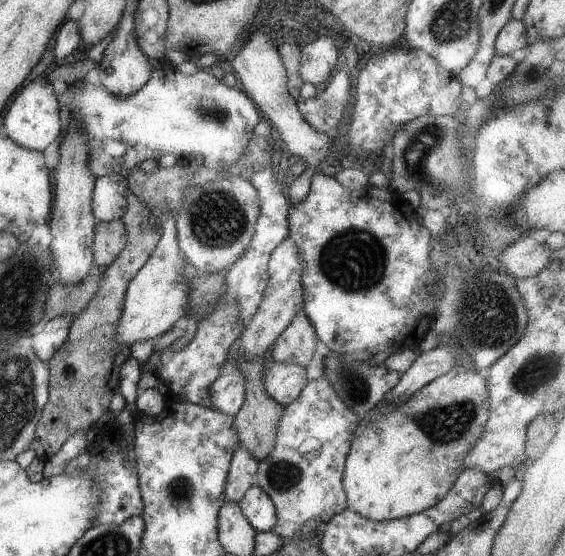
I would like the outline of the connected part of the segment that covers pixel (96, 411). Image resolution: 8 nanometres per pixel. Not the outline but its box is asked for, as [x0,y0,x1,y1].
[30,193,161,463]

